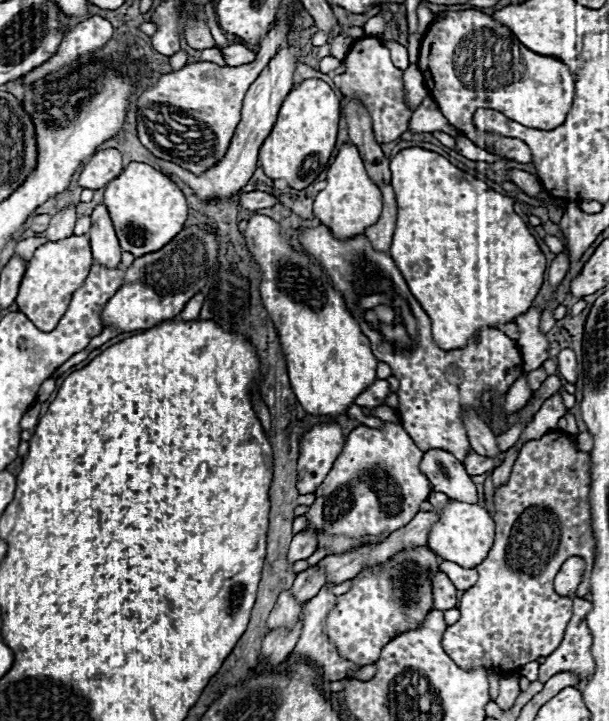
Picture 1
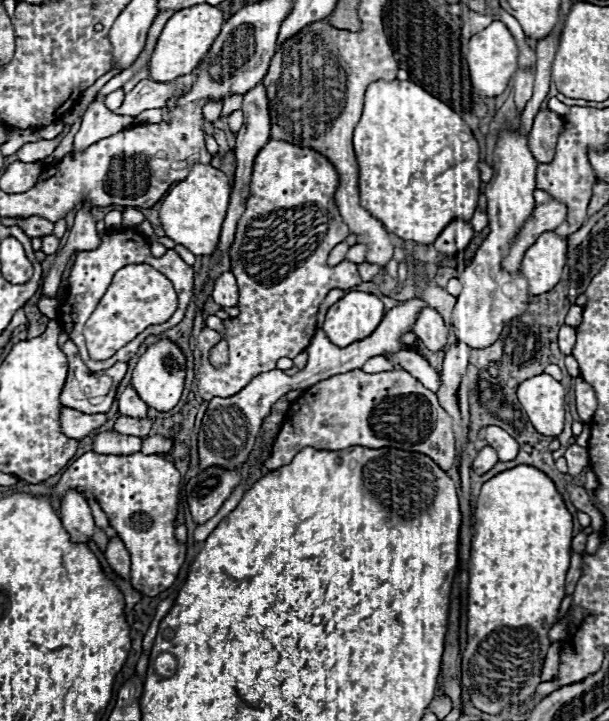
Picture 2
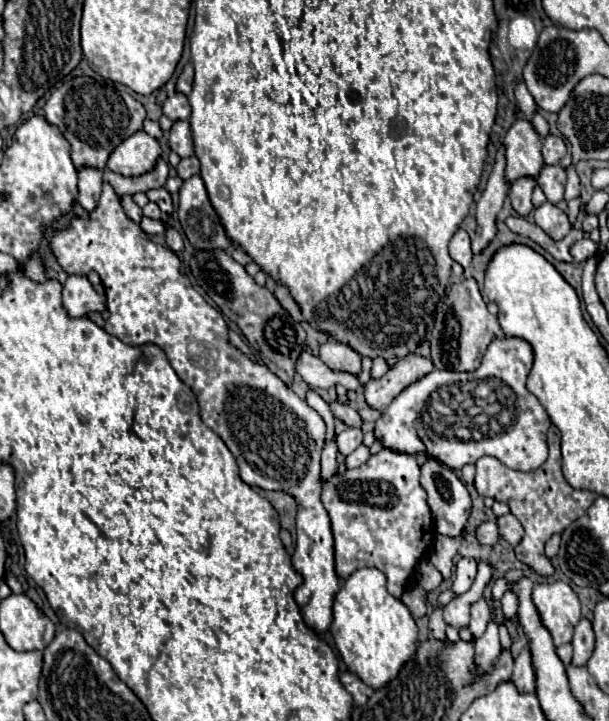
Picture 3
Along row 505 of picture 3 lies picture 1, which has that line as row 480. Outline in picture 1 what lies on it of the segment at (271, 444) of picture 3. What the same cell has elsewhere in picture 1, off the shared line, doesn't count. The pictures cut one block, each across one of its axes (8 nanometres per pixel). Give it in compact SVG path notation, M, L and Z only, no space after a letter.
M318 422L300 438L298 454L298 492L314 492L330 472L334 460L344 448L344 432L338 422Z

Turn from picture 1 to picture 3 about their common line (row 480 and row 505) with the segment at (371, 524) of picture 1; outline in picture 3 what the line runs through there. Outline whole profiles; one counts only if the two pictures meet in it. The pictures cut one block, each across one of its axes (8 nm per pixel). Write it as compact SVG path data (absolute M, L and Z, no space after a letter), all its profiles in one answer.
M384 448L376 456L370 456L364 466L334 474L324 482L320 500L332 524L336 574L346 580L358 568L378 568L386 574L388 592L400 600L434 540L432 514L420 484L416 458Z

